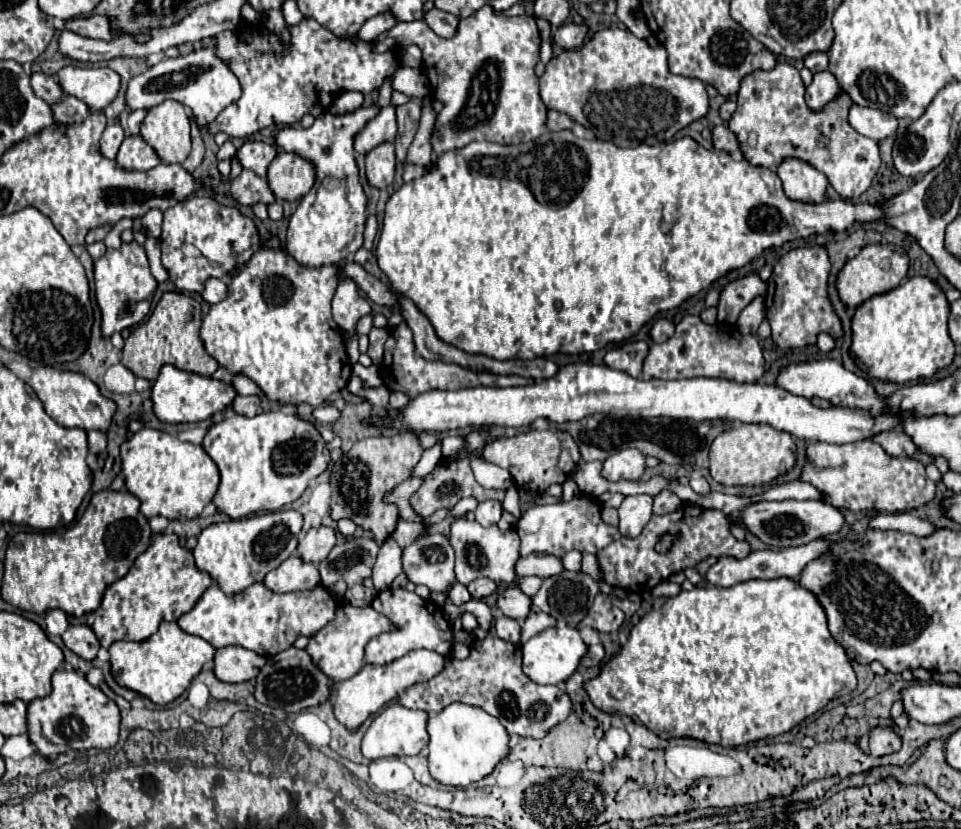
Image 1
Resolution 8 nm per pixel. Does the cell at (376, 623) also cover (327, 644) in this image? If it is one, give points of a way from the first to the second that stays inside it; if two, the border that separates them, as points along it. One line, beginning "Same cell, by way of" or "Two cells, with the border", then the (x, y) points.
Same cell, by way of (350, 627)

